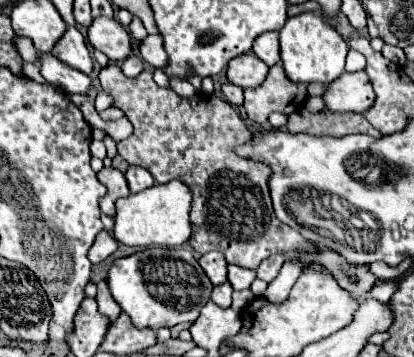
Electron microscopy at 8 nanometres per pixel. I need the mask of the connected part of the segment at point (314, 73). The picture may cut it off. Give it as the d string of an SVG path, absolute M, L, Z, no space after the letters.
M303 12L299 16L287 18L279 36L281 36L281 62L289 80L305 84L311 82L329 84L345 72L345 56L349 52L349 44L323 16Z

